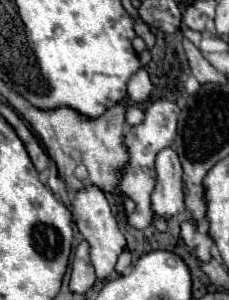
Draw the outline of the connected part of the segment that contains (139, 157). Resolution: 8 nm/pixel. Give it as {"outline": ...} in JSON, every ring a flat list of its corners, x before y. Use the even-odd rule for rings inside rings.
{"outline":[[154,101,146,107,144,111,144,121,136,127,130,129,130,133,124,137,124,143,128,147,130,153,130,163,124,169,122,181,120,181,120,191,124,195,128,195,134,203,136,209,134,213,128,217,128,223,136,229,146,229,152,223,152,201,150,195,154,191,154,183,156,183,156,171,154,171,154,157,160,149,164,149,166,145,172,145,174,137,176,137,176,121,178,121,178,113,180,107,172,101]]}

